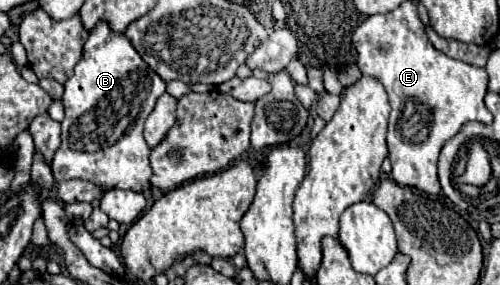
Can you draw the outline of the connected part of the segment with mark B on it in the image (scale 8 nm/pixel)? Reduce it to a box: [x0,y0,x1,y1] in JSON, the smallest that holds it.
[51,23,165,193]

